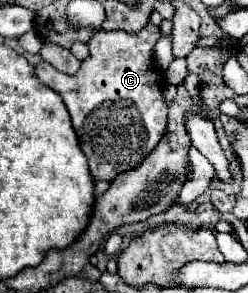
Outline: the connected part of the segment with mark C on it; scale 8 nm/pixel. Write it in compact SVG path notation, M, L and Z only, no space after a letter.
M147 23L135 35L129 35L125 31L97 31L89 41L91 57L81 63L81 69L77 75L71 77L71 75L59 73L55 67L51 67L45 61L41 61L35 67L39 81L49 85L53 91L57 91L63 97L69 109L73 127L77 131L81 149L85 157L89 159L89 169L95 181L99 179L113 181L121 171L129 171L141 165L145 155L153 151L153 147L159 143L159 139L167 131L167 105L165 105L165 93L163 93L165 75L163 71L159 71L159 67L153 61L153 47L159 37L161 37L161 31L153 23Z

